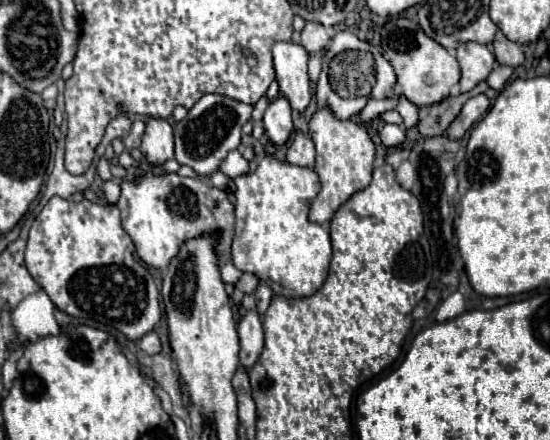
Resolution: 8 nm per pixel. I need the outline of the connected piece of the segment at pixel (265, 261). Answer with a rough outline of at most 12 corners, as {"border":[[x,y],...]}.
{"border":[[266,155],[236,183],[234,265],[314,295],[332,257],[314,169]]}

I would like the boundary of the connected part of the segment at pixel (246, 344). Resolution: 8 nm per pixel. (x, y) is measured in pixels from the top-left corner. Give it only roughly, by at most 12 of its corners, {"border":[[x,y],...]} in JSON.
{"border":[[256,309],[238,325],[240,365],[256,363],[264,333]]}

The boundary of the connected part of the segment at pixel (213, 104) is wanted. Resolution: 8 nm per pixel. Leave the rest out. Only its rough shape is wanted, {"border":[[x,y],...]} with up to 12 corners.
{"border":[[204,95],[174,123],[180,165],[218,171],[252,105]]}

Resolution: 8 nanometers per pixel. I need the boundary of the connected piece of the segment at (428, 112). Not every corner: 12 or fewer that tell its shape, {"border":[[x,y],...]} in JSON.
{"border":[[480,83],[470,93],[454,93],[438,105],[422,107],[418,131],[442,135],[462,105],[488,89]]}

